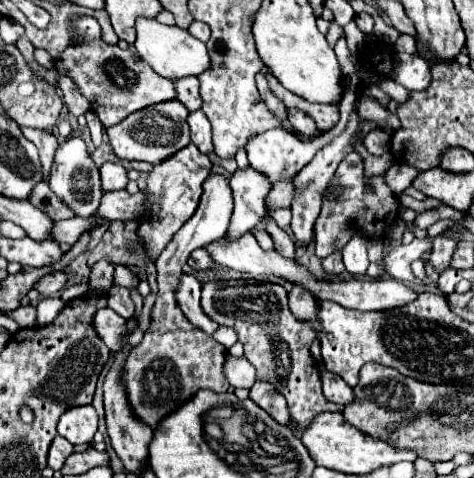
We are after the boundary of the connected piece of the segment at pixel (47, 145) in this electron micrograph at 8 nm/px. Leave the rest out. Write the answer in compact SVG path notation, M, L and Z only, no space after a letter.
M21 128L21 132L27 136L27 140L31 140L37 148L39 148L39 156L41 156L41 164L45 170L45 180L49 180L49 168L53 162L53 152L57 150L57 138L51 132L39 130L39 128Z

